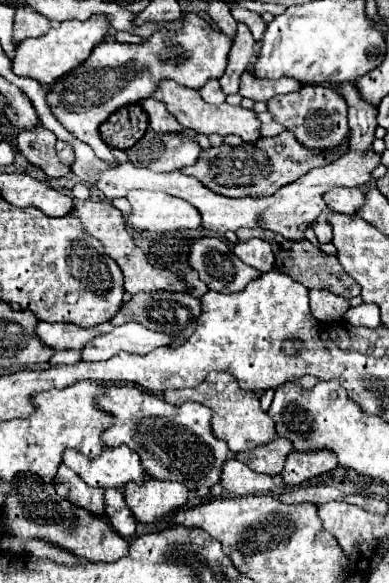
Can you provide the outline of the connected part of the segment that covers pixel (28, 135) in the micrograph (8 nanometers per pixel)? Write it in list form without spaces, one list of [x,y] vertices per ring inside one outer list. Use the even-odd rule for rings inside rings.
[[[38,126],[34,130],[22,130],[16,140],[16,150],[34,166],[38,166],[46,176],[58,178],[66,176],[70,172],[68,166],[62,166],[54,154],[56,136],[44,128]]]

